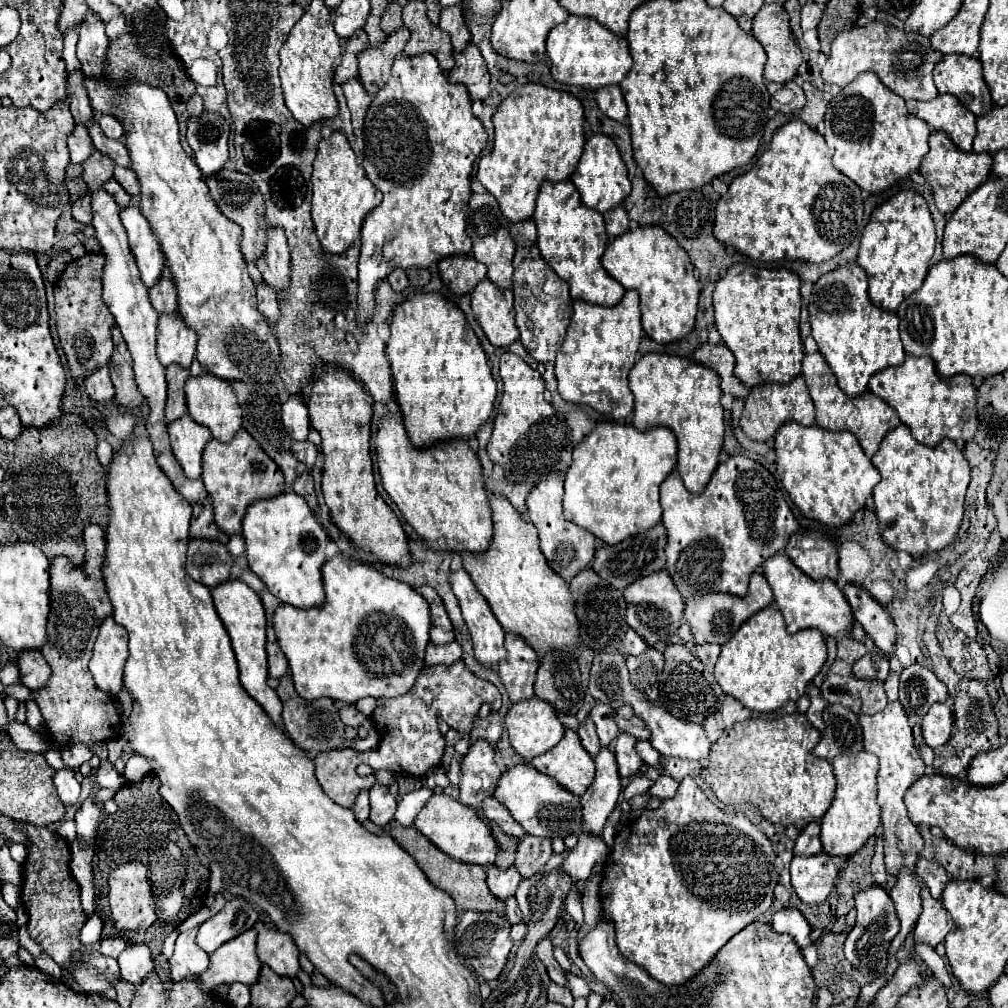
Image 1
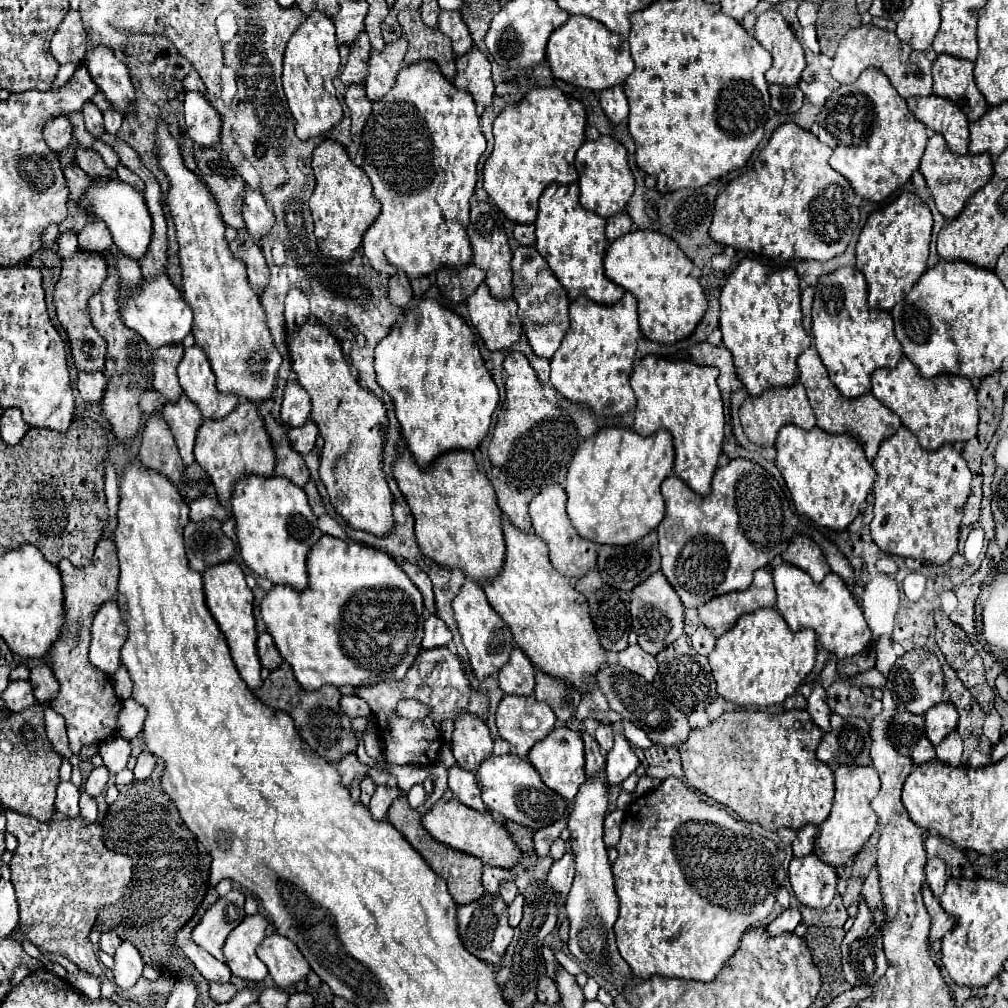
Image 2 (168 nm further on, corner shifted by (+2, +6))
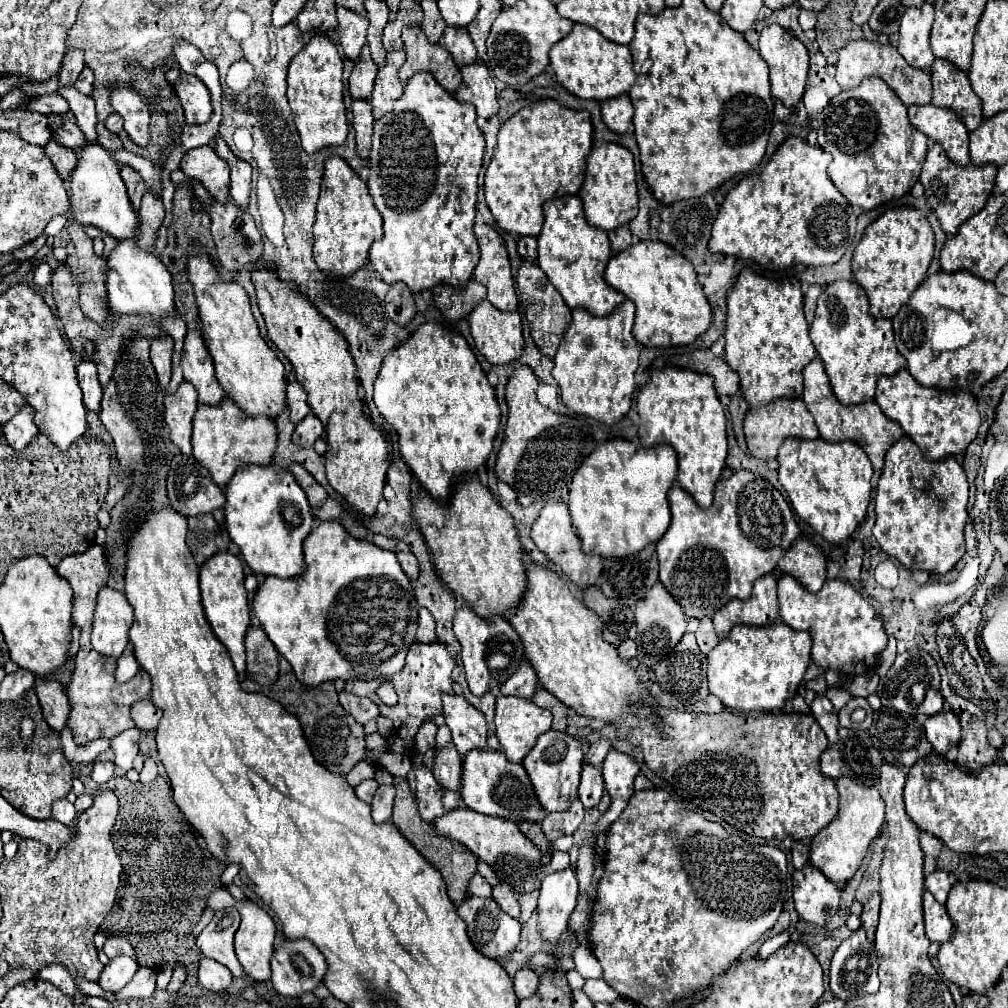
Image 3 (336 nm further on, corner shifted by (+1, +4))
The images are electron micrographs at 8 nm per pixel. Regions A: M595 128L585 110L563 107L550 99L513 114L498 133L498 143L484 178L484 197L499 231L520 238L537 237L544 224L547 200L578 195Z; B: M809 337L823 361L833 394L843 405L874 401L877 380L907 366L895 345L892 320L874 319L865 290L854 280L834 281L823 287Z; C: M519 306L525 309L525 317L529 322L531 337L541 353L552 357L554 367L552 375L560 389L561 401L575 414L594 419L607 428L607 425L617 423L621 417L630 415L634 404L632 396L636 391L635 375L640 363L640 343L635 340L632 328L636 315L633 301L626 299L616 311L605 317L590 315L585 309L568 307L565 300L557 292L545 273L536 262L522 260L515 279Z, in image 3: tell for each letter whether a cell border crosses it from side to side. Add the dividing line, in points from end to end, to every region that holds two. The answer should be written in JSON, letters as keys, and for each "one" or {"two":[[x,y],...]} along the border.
{"A":"one","B":"one","C":{"two":[[572,310],[570,323],[552,357]]}}

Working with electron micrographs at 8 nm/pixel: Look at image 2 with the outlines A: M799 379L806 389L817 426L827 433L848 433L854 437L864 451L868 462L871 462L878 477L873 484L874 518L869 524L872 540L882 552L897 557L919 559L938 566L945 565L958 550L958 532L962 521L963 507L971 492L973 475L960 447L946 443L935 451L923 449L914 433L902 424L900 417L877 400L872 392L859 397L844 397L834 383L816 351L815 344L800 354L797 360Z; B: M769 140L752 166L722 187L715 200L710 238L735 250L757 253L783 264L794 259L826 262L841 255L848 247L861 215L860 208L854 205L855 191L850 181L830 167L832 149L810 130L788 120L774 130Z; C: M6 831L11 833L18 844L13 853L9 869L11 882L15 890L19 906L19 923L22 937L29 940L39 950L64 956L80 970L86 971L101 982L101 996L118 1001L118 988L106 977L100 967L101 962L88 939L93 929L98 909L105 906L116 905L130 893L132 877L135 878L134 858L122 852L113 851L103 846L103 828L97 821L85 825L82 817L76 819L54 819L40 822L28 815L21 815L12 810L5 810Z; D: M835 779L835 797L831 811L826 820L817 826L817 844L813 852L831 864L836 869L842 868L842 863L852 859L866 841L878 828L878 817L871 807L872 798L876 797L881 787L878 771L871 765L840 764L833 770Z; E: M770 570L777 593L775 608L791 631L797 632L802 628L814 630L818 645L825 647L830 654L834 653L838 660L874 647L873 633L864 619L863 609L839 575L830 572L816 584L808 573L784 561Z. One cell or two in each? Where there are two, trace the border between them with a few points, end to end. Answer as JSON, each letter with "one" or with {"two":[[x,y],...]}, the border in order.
{"A":{"two":[[902,424],[879,445],[872,462]]},"B":"one","C":"one","D":"one","E":"one"}

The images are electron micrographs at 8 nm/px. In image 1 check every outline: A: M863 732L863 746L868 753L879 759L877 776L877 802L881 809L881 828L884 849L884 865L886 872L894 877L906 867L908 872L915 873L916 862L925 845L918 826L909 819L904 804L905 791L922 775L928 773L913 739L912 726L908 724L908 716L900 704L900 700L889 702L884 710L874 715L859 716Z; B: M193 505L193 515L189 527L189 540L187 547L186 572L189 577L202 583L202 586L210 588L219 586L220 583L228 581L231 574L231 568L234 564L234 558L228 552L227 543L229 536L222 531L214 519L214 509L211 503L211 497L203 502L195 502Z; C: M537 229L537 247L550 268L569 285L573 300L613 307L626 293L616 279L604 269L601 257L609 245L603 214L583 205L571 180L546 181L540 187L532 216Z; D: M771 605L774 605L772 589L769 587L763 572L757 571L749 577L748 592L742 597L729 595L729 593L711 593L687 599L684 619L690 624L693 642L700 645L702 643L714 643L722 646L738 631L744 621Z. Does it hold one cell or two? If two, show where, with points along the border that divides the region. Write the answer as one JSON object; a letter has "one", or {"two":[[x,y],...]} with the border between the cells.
{"A":"one","B":{"two":[[191,538],[206,536],[216,538],[226,544]]},"C":"one","D":"one"}

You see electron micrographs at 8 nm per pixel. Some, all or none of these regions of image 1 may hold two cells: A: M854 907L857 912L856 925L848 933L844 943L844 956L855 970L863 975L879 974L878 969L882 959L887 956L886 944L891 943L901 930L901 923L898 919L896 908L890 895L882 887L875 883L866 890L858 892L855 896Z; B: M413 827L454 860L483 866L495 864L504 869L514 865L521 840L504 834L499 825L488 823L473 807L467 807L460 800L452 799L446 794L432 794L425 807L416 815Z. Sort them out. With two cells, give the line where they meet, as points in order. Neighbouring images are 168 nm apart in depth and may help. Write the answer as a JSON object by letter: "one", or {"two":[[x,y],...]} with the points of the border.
{"A":"one","B":{"two":[[488,823],[488,828],[498,845],[494,859],[495,863]]}}

